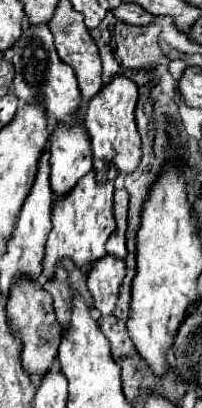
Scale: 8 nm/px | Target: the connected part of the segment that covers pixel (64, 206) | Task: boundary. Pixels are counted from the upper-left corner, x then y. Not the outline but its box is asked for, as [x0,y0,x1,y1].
[43,166,117,278]

